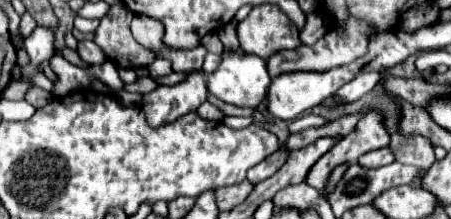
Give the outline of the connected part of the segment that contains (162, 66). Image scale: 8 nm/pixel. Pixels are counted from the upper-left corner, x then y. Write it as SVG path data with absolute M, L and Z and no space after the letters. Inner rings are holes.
M159 58L159 60L155 60L151 66L147 66L149 68L149 74L151 76L165 76L165 74L171 74L171 64L165 60L165 58Z

